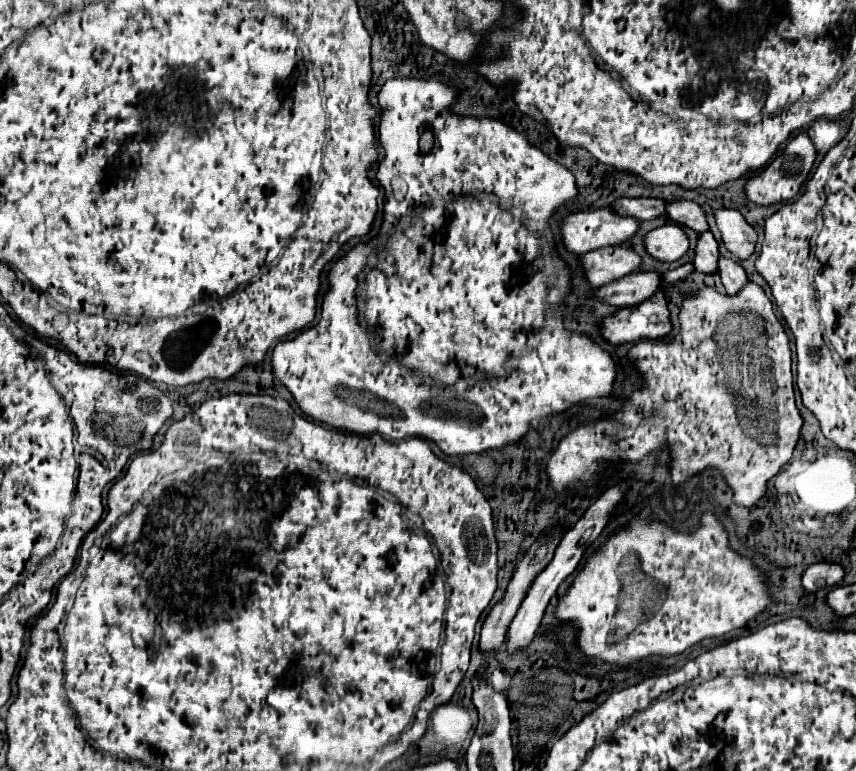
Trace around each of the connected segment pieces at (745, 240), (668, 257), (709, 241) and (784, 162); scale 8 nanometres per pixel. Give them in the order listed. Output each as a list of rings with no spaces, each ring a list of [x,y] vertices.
[[[719,208],[713,212],[717,228],[721,232],[721,240],[725,248],[739,260],[745,260],[753,254],[755,242],[757,242],[757,232],[747,220],[741,216],[737,210],[727,210]]]
[[[665,224],[665,226],[655,228],[645,234],[643,246],[645,246],[647,254],[653,256],[655,260],[675,262],[687,252],[689,240],[687,240],[683,228],[679,228],[675,224]]]
[[[711,232],[699,234],[697,246],[695,246],[695,258],[693,258],[695,270],[705,274],[717,272],[717,258],[719,258],[719,244],[713,238],[713,234]]]
[[[799,132],[795,138],[791,138],[785,144],[785,148],[781,152],[777,152],[777,156],[761,170],[761,174],[755,174],[755,176],[747,178],[747,182],[743,186],[747,200],[753,202],[753,204],[761,204],[761,206],[781,204],[781,202],[793,200],[795,194],[799,194],[801,184],[809,176],[813,160],[815,160],[815,146],[805,132]]]

